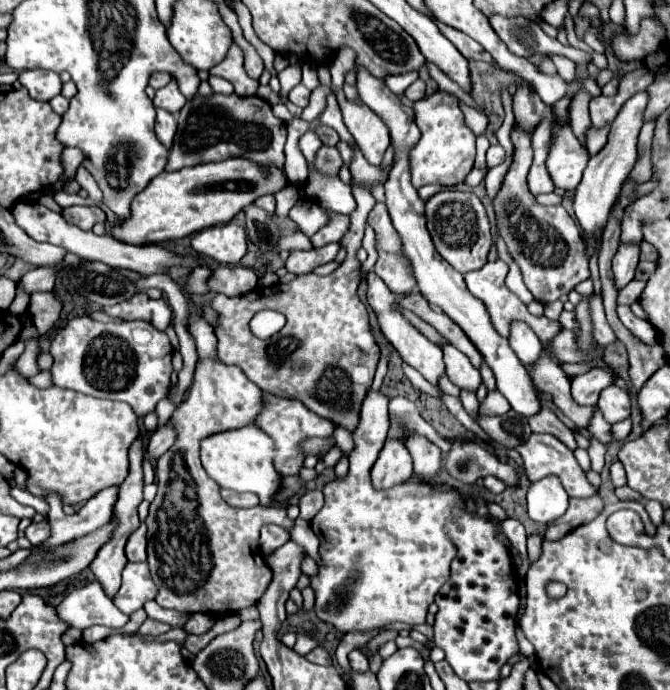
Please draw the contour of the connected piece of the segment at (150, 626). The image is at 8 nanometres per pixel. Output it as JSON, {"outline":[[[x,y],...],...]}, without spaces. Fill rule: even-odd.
{"outline":[[[147,619],[147,621],[141,625],[139,633],[141,633],[141,635],[161,635],[161,633],[165,633],[167,629],[169,629],[169,627],[165,627],[163,623],[153,621],[153,619]]]}

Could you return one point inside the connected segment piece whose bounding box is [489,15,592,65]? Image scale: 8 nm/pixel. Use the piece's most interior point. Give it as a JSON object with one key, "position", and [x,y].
{"position":[523,38]}

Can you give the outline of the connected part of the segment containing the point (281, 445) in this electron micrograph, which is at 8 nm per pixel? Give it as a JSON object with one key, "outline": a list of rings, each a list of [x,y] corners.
{"outline":[[[265,393],[265,411],[257,415],[255,423],[261,431],[265,431],[275,441],[275,457],[273,465],[283,475],[297,475],[303,467],[303,455],[299,453],[299,441],[305,437],[327,437],[333,433],[333,423],[321,419],[321,415],[313,415],[309,407],[305,407],[299,399],[281,399],[273,393]]]}

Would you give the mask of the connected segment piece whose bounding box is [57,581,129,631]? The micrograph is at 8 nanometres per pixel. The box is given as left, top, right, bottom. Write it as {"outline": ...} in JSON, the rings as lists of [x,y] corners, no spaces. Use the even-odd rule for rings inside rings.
{"outline":[[[89,583],[79,591],[69,593],[57,607],[59,617],[71,627],[87,629],[91,625],[105,625],[115,631],[123,629],[129,617],[121,613],[105,595],[101,583]]]}

